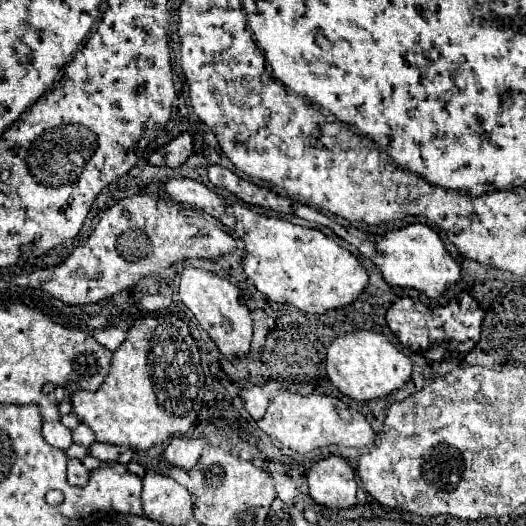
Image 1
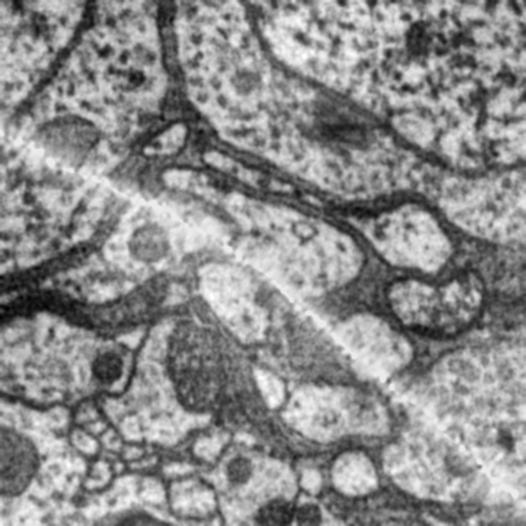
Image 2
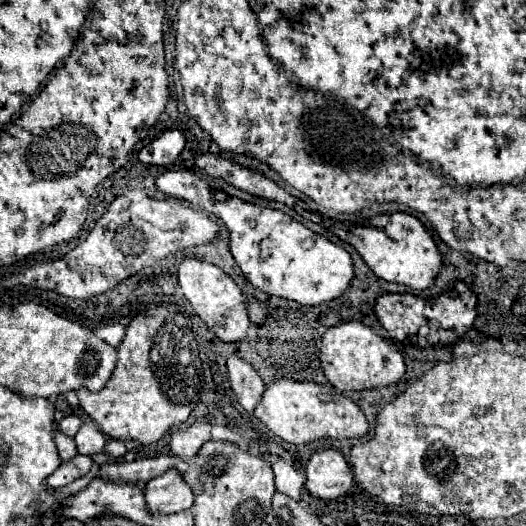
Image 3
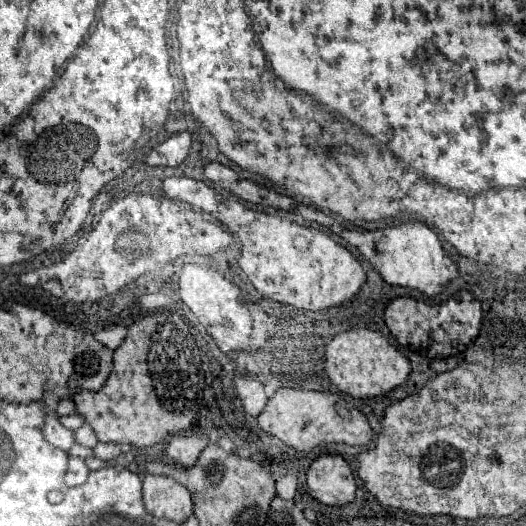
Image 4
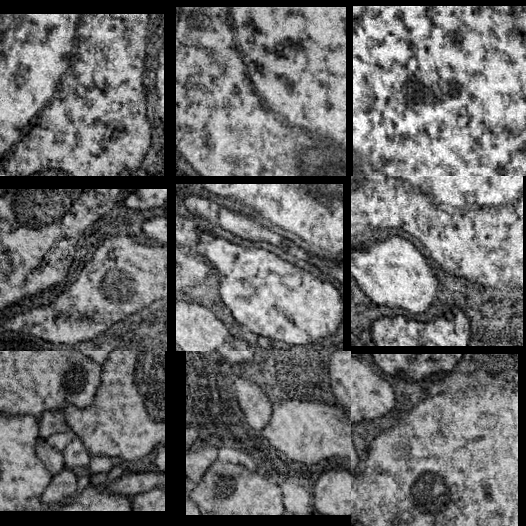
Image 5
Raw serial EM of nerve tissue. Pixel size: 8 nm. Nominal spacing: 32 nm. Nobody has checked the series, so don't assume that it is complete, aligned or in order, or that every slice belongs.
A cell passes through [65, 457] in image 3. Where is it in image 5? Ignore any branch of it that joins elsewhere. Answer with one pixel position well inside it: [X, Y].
[53, 459]

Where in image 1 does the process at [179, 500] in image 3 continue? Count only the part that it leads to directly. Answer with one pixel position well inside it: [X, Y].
[165, 501]

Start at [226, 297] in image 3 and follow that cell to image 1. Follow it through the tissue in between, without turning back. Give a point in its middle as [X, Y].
[215, 301]

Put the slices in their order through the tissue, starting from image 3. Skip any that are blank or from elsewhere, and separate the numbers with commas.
3, 5, 2, 4, 1

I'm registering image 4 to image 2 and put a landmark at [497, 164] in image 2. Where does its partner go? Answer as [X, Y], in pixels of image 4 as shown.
[496, 184]

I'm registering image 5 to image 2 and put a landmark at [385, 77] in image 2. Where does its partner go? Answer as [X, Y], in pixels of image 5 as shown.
[382, 126]

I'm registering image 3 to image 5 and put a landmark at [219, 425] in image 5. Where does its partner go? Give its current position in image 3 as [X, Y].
[211, 406]

